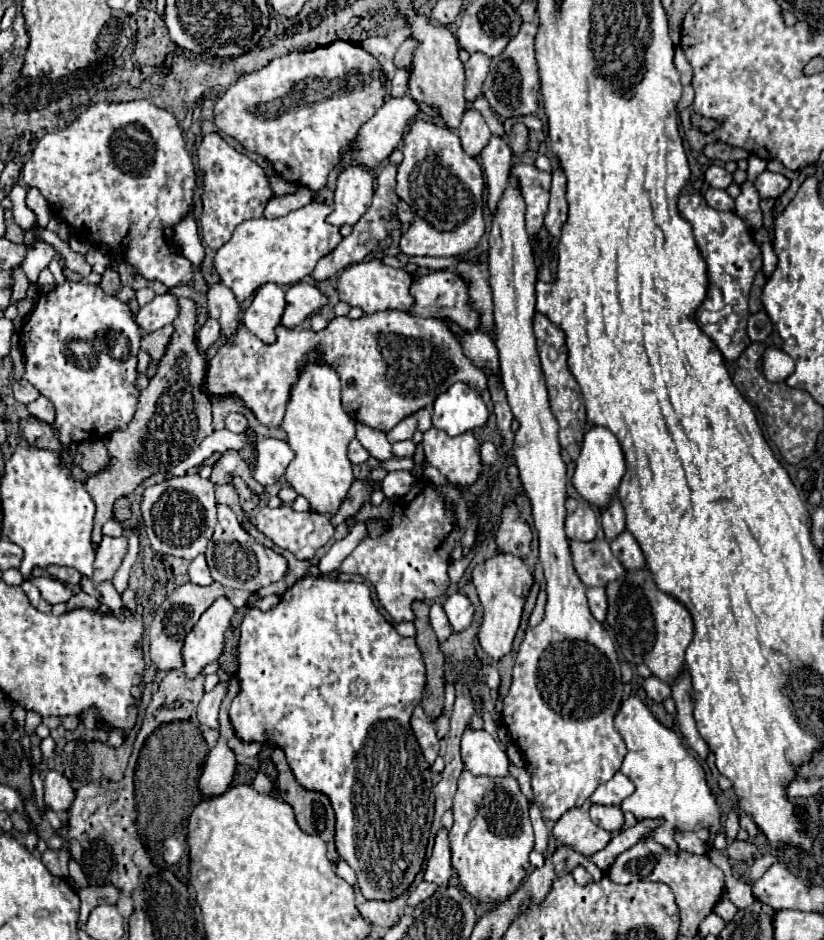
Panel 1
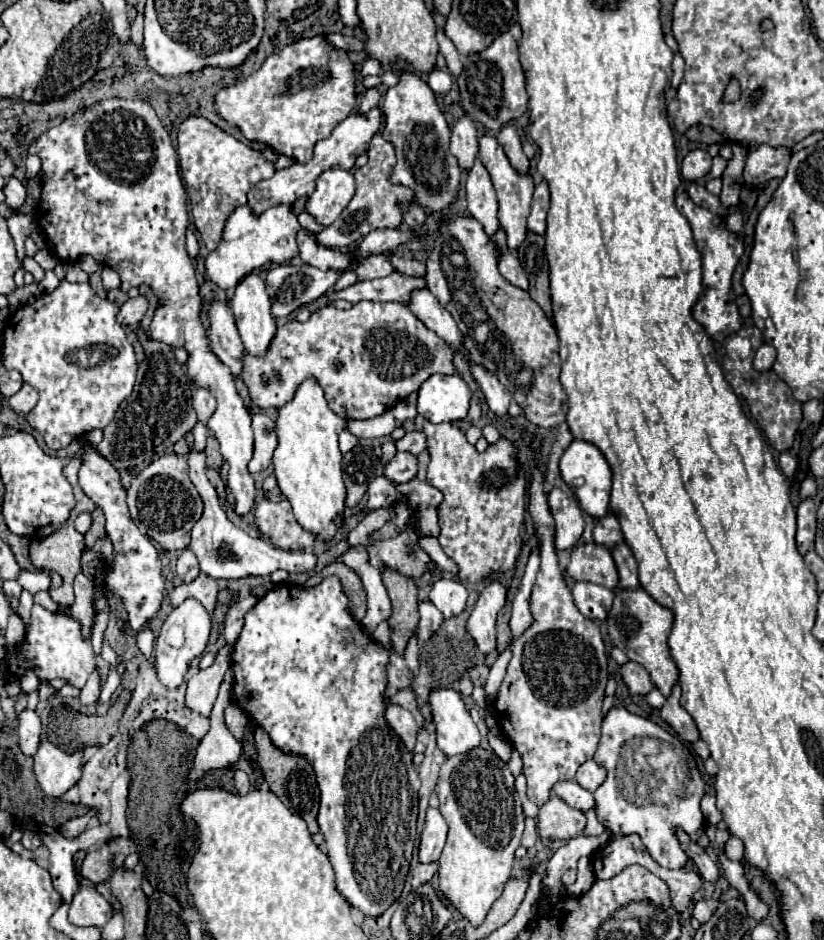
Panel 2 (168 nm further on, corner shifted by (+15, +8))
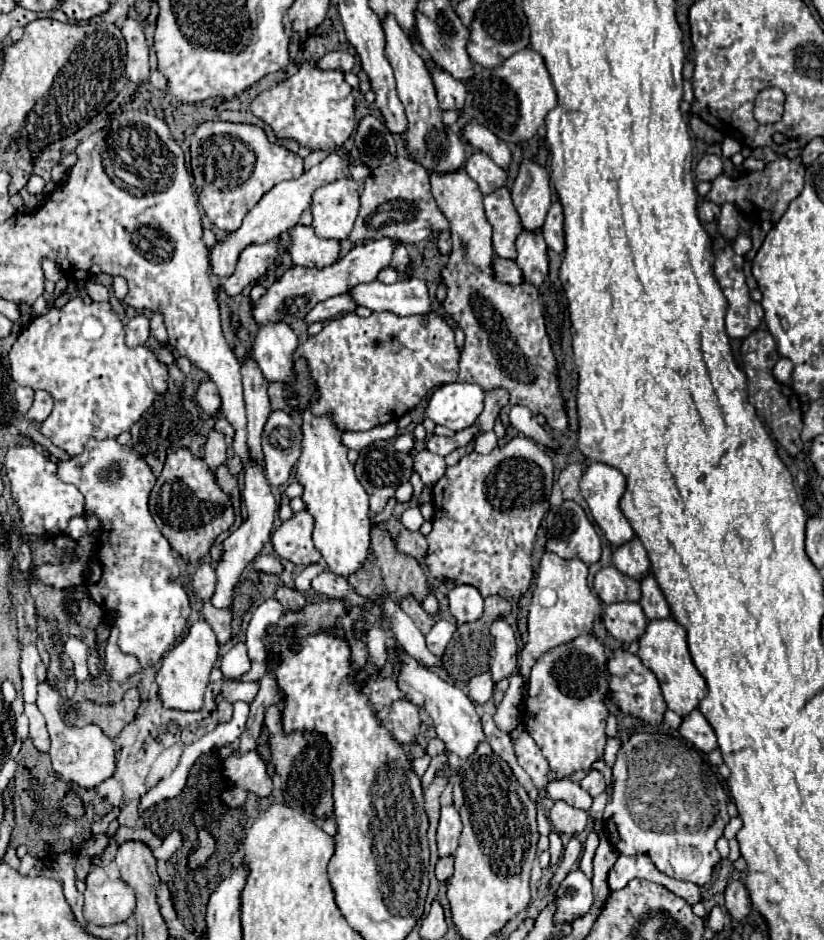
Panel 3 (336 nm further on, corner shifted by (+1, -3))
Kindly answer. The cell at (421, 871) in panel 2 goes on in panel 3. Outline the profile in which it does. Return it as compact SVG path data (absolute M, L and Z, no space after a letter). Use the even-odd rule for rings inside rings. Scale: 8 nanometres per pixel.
M453 856L439 858L435 874L437 874L437 880L439 880L439 882L445 882L445 880L447 880L447 878L453 874Z

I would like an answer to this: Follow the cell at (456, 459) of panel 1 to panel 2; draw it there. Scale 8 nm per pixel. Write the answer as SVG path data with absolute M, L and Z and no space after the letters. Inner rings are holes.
M421 415L415 417L415 429L427 437L427 451L431 455L427 483L445 495L445 501L439 505L439 543L445 555L459 565L459 577L477 583L493 573L509 571L523 544L520 528L525 515L527 485L513 459L513 445L499 439L495 445L489 445L485 453L477 453L457 425L433 425Z

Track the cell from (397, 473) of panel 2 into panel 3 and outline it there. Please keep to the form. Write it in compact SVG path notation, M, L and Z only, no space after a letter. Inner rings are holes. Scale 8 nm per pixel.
M421 450L419 454L415 454L415 472L419 472L423 484L433 486L445 472L445 460L439 454Z

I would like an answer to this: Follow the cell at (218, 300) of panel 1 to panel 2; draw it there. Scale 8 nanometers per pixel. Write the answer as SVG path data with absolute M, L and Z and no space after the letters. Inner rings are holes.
M211 299L209 303L209 327L207 339L213 353L231 369L233 375L241 375L243 369L243 345L235 327L235 319L229 303Z

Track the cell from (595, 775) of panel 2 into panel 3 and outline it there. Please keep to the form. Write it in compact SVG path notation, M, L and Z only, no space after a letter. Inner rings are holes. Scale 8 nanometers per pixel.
M591 770L591 772L581 780L581 786L583 786L583 790L587 790L593 798L599 796L599 794L605 790L603 774L601 774L599 770Z

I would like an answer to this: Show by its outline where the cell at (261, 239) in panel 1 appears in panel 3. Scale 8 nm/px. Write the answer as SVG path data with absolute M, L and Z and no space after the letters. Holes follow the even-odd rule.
M271 240L267 244L251 244L241 252L235 274L229 276L223 284L223 290L227 296L241 294L247 284L259 280L269 270L269 266L279 254L277 242L279 240Z

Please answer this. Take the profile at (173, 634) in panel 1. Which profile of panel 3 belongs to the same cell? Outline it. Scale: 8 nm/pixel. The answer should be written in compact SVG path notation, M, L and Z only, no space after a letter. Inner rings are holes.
M205 602L203 616L211 624L211 628L217 636L217 642L219 644L229 642L229 638L231 638L231 612L229 610L217 610L209 602Z

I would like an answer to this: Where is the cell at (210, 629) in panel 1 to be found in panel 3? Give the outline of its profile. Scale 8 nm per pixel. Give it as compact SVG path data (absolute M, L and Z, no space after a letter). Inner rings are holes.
M197 620L191 624L189 634L173 646L167 656L161 662L161 668L157 672L157 684L159 684L159 698L165 708L183 710L183 712L197 712L203 708L203 696L205 688L209 684L211 668L217 662L217 638L209 626L207 620Z

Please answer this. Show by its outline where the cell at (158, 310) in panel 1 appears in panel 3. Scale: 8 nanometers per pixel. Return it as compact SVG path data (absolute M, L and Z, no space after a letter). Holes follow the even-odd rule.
M143 314L127 320L127 324L125 324L125 344L129 348L145 344L147 338L149 338L149 320Z

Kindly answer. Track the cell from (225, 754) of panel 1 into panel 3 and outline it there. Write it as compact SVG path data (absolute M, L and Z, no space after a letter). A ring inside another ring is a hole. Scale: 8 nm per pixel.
M233 752L223 764L223 774L231 786L253 792L257 798L269 798L273 792L273 780L257 752L247 752L243 756Z

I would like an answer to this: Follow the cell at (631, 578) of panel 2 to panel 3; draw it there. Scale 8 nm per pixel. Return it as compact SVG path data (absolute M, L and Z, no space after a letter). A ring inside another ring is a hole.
M647 576L641 580L641 590L643 596L639 600L639 604L645 610L645 616L649 620L663 620L663 618L671 618L671 608L659 588L659 584L655 582L653 576Z

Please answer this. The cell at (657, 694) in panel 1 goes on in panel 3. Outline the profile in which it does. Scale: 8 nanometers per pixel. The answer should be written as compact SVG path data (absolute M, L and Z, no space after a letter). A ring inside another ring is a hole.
M627 648L611 650L611 656L607 658L607 670L611 672L609 696L623 714L635 716L647 724L661 724L663 722L663 714L667 710L667 704L663 700L659 682L657 682L655 674L649 668L645 668L643 662L635 654L627 652Z

